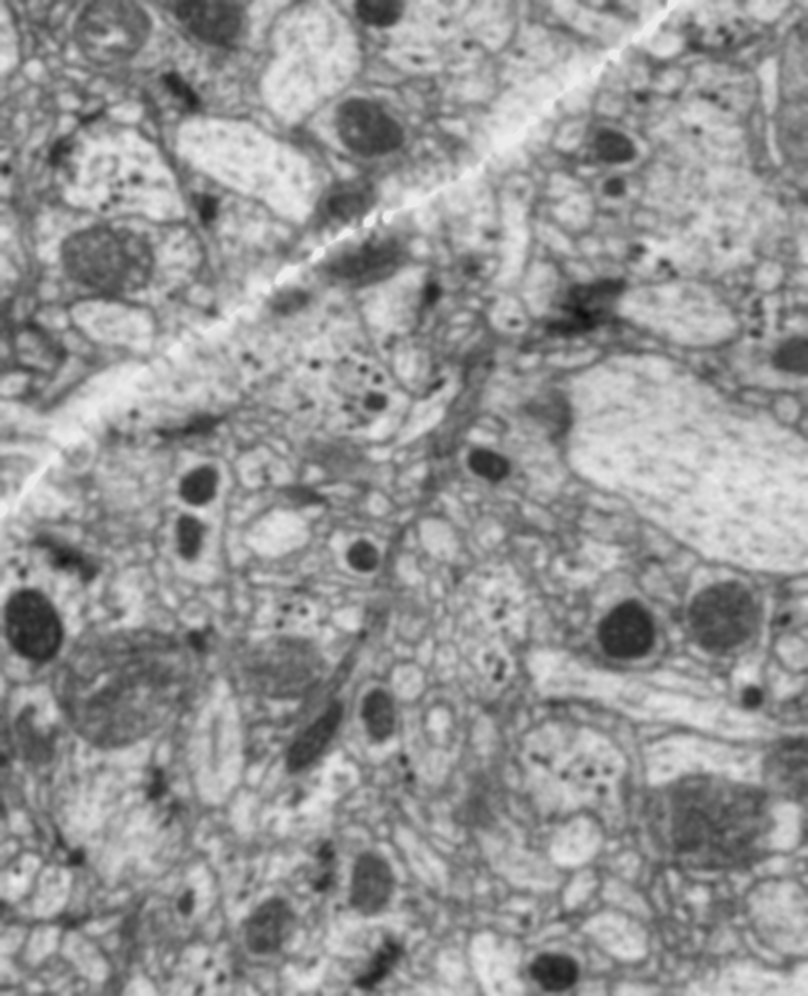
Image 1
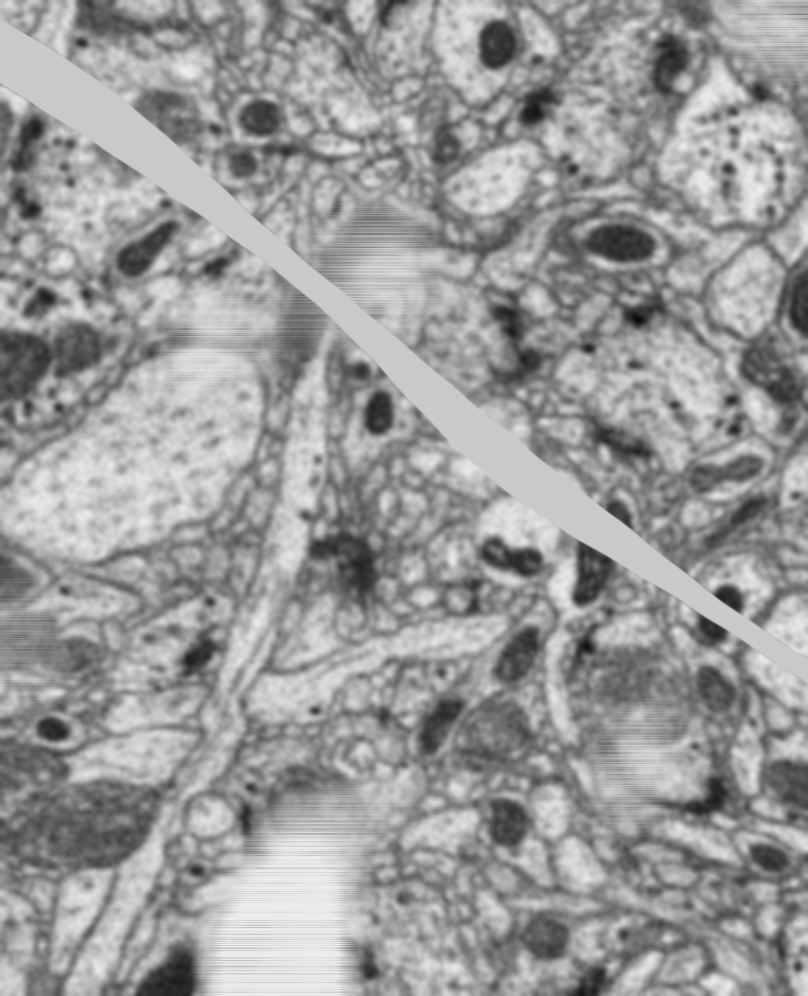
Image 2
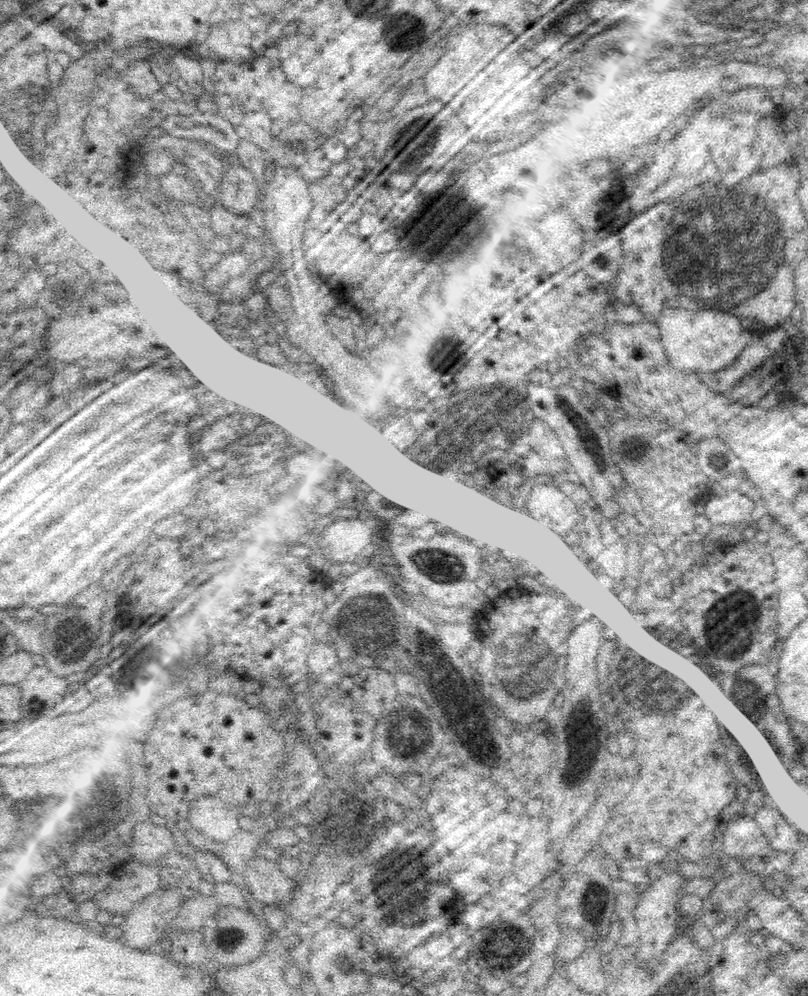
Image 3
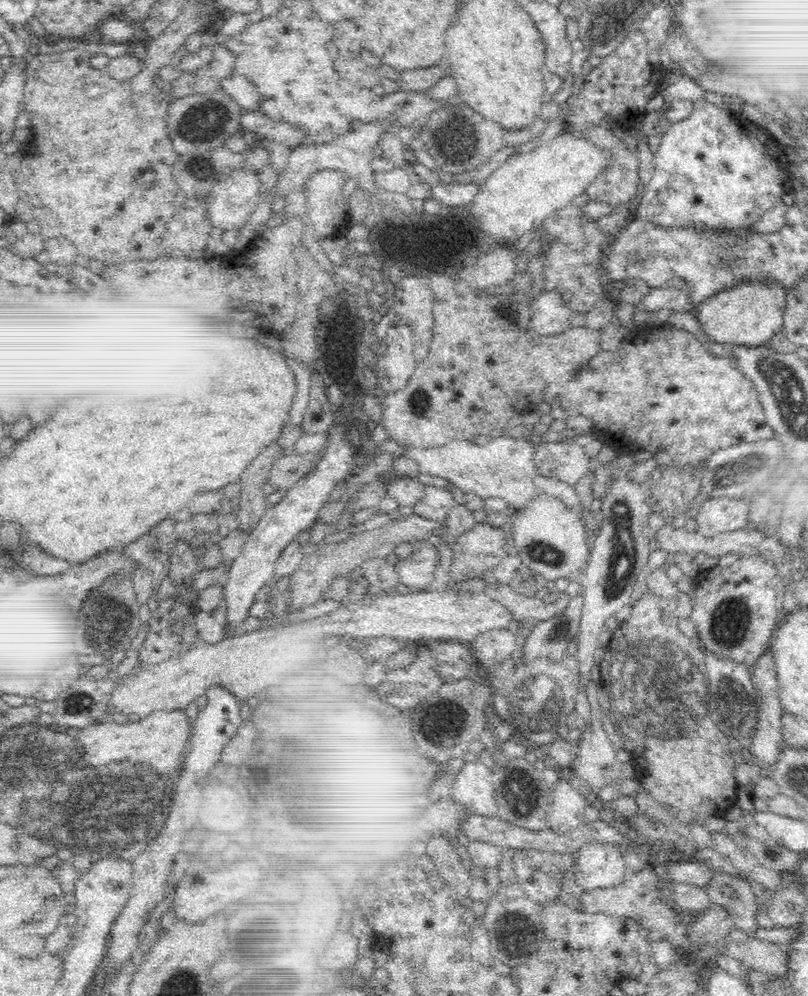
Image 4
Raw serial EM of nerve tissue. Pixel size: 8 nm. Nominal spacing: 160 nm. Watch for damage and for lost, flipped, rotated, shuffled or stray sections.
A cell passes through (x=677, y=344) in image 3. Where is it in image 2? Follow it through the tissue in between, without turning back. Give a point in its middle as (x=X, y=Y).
(x=750, y=296)

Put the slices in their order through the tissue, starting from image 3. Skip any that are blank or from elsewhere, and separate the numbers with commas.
3, 1, 4, 2

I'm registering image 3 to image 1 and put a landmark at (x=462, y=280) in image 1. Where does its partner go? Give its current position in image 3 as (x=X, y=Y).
(x=345, y=286)

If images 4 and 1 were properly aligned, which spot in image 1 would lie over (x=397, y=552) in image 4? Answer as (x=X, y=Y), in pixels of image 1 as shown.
(x=407, y=544)

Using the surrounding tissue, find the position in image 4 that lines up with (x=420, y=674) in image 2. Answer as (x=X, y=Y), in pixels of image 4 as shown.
(x=440, y=651)

